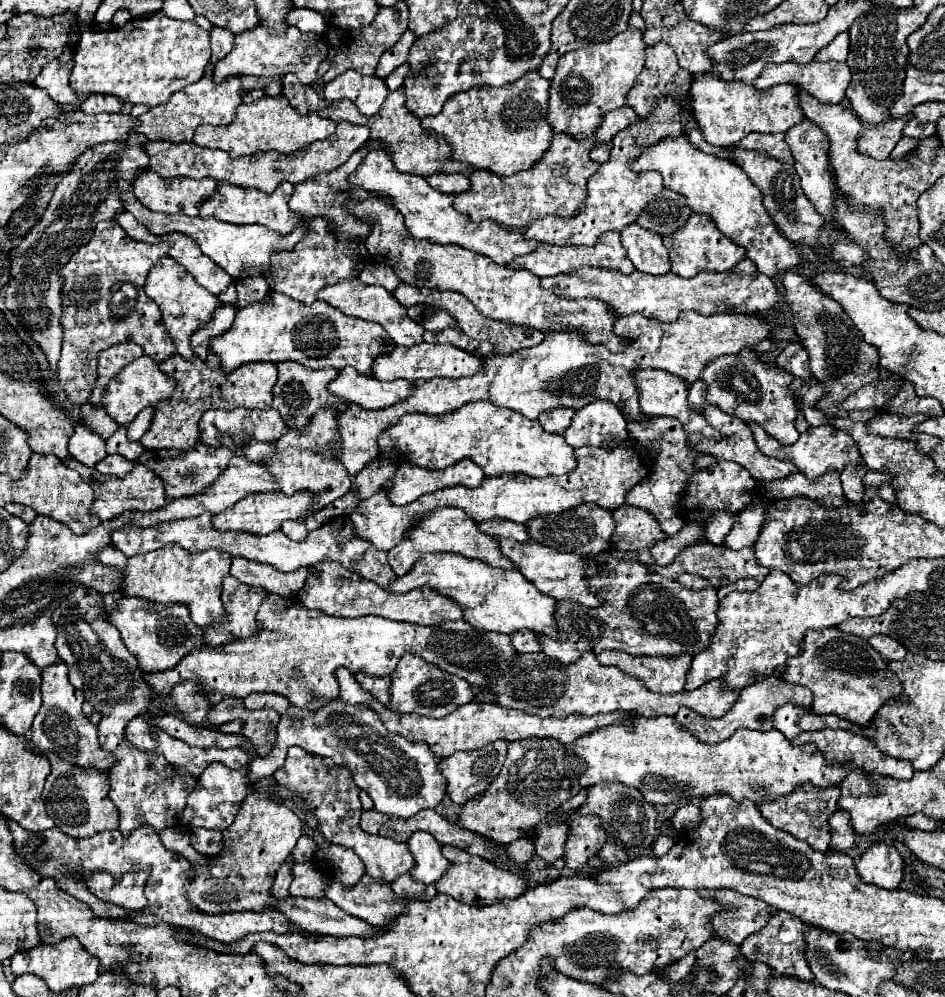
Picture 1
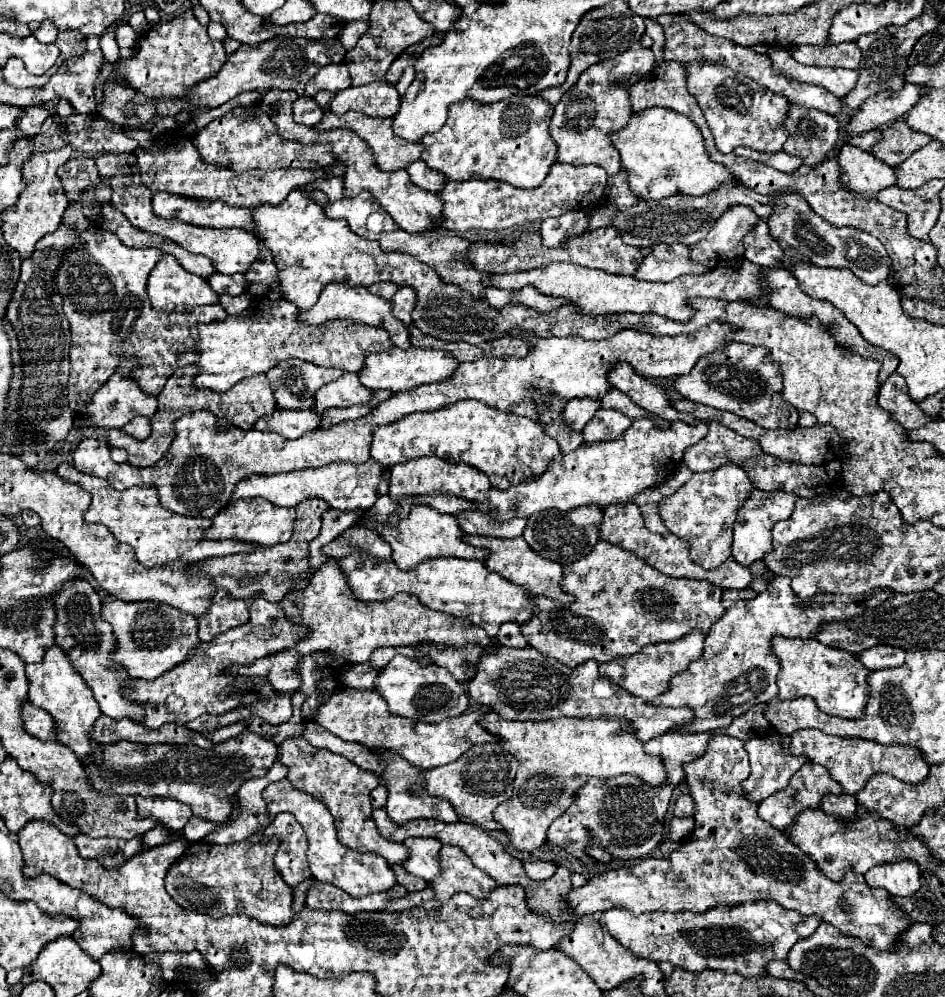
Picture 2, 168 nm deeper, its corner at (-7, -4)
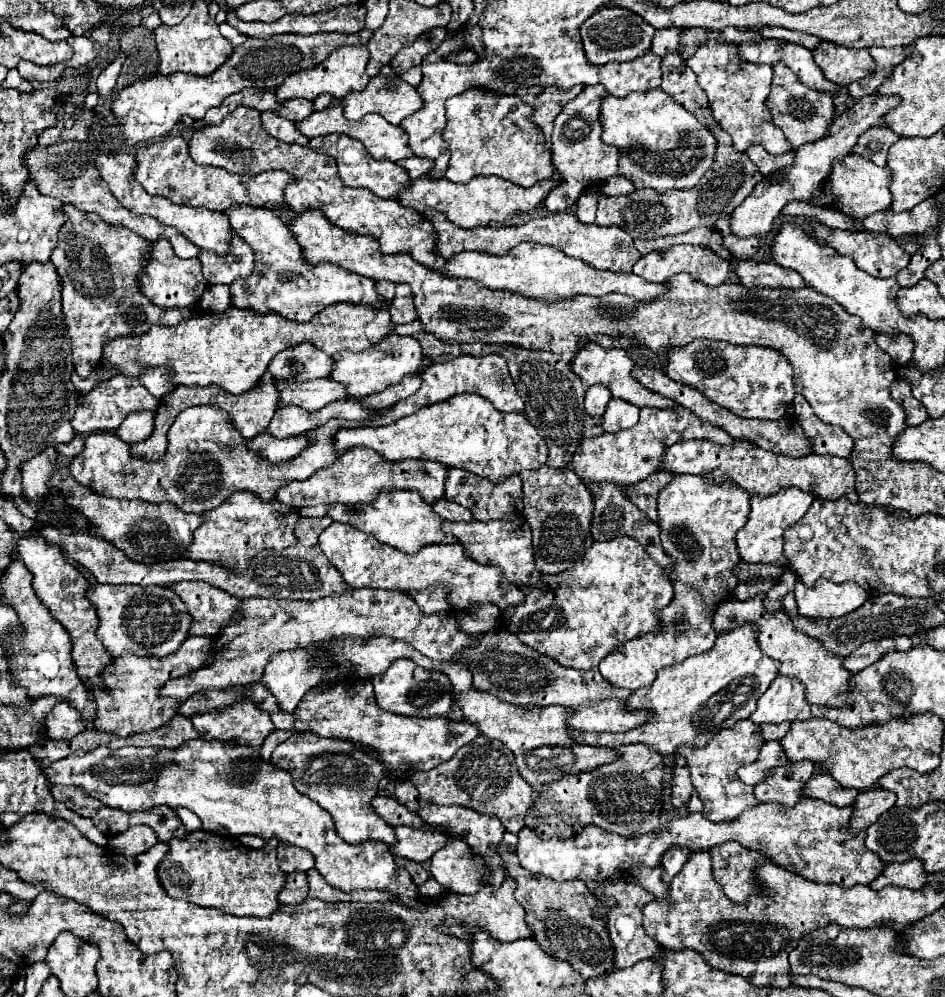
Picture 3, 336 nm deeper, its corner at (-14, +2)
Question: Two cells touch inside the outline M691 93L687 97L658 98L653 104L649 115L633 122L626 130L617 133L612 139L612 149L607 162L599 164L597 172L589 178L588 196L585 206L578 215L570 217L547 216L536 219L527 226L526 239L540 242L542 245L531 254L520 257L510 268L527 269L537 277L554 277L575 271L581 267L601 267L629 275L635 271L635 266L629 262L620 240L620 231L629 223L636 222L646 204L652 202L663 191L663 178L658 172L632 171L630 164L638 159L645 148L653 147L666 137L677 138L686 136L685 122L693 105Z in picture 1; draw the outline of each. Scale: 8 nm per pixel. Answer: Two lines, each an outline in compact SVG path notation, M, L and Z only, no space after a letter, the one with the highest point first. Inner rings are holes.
M691 93L687 97L671 97L669 95L658 98L653 104L649 115L633 122L626 130L617 133L612 139L612 149L607 162L599 164L597 172L589 178L588 196L585 206L578 215L570 217L547 216L536 219L527 226L524 236L526 239L540 242L541 244L565 246L591 246L597 243L601 235L609 231L620 232L629 223L636 222L646 204L652 202L663 191L663 178L658 172L632 171L630 164L638 159L645 148L653 147L666 137L677 138L686 136L685 122L688 112L683 107L691 110L693 105Z
M609 231L601 235L597 243L591 246L542 244L538 249L532 251L531 254L516 259L510 266L510 268L532 271L539 278L562 275L581 267L601 267L611 271L618 271L623 273L623 275L629 275L635 271L635 266L626 257L625 249L620 240L620 232L616 231Z

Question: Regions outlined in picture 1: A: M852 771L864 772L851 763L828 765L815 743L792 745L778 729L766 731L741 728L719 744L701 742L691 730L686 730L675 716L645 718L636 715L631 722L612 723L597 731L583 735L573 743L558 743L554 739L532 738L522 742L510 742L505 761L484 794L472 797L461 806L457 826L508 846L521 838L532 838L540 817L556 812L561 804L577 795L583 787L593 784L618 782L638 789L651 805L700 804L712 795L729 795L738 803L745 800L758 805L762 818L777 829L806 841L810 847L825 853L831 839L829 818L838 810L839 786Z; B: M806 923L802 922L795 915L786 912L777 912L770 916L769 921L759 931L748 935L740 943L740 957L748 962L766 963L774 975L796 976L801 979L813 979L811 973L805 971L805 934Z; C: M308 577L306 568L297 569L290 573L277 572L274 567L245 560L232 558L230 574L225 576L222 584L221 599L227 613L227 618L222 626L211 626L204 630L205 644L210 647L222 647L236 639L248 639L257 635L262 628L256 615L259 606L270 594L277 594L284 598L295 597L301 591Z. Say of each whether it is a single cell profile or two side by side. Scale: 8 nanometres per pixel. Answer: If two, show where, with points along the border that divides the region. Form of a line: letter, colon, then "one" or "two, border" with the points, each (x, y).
A: two, border (838, 786), (819, 788), (805, 782), (786, 795), (758, 805)
B: one
C: two, border (229, 574), (243, 582), (263, 587), (269, 594)

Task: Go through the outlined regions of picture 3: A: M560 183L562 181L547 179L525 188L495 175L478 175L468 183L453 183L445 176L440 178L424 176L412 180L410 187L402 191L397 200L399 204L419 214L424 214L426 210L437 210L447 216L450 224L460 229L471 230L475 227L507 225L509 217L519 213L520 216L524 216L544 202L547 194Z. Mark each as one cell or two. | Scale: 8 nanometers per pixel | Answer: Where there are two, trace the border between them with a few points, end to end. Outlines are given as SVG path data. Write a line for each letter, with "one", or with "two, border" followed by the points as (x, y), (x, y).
A: one

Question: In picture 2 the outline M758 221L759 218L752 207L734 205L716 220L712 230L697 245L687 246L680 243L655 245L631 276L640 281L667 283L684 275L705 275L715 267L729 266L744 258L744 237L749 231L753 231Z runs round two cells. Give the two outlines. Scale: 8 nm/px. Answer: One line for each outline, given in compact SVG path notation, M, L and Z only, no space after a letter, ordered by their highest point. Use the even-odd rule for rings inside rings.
M730 207L716 220L705 239L700 240L697 245L690 246L692 262L713 269L740 261L744 258L744 237L749 231L753 231L758 221L759 218L752 207Z
M680 243L655 245L632 278L640 281L667 283L684 275L705 275L708 266L692 262L690 246Z

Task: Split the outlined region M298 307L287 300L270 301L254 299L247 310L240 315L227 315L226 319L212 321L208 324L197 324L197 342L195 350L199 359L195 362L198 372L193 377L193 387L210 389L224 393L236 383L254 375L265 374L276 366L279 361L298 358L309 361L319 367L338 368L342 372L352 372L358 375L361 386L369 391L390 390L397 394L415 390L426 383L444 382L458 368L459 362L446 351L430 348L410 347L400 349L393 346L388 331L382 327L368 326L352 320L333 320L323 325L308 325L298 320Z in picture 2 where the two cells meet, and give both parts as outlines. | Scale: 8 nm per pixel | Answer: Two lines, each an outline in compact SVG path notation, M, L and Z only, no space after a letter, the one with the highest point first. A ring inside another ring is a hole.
M254 299L240 315L197 324L195 350L199 359L195 362L198 372L193 377L193 387L224 393L243 379L265 374L279 361L291 358L356 373L364 367L366 354L388 351L393 346L388 331L382 327L341 319L308 325L298 320L297 313L298 307L287 300Z
M392 346L388 351L366 354L364 367L358 370L356 375L361 386L369 391L390 390L399 394L399 392L415 390L416 387L426 383L444 382L444 379L453 375L458 365L459 362L444 350L417 347L400 349L400 347Z

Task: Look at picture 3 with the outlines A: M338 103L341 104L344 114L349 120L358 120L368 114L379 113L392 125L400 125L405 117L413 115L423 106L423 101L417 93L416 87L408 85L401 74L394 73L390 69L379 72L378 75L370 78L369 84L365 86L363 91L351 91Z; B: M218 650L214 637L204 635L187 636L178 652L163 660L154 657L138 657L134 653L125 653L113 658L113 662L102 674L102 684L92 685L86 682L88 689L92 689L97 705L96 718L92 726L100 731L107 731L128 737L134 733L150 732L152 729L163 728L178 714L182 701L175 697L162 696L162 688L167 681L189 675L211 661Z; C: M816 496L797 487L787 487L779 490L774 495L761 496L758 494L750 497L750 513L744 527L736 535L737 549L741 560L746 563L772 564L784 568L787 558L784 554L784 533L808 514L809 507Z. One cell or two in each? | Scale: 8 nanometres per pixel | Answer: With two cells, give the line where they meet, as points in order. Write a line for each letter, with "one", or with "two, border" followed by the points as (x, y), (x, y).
A: one
B: one
C: one

